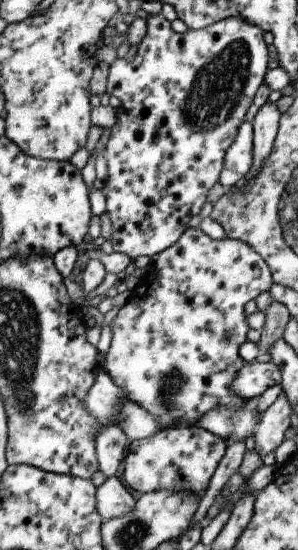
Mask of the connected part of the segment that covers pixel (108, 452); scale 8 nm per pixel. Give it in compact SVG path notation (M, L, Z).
M119 424L102 428L95 436L95 449L99 471L108 477L118 474L120 463L126 458L128 437Z

